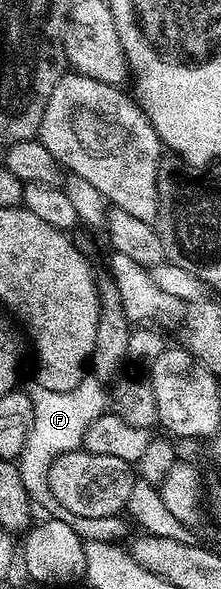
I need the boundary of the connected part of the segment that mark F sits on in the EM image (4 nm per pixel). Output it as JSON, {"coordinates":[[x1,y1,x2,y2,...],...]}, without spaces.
{"coordinates":[[91,373,85,374,82,381,68,391,46,390,34,383,28,392,34,405,34,421,27,435,27,445,18,456,18,466,32,501,37,506,52,505,55,499,49,489,49,470,58,456,81,448,86,429,107,410,108,393,105,384,98,382]]}

